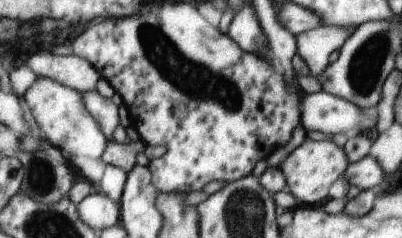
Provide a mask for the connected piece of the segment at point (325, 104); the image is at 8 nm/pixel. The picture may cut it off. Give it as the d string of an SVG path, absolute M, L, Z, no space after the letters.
M321 91L303 94L301 122L306 132L309 130L323 134L366 134L375 128L377 118L365 115L365 109L353 102Z

